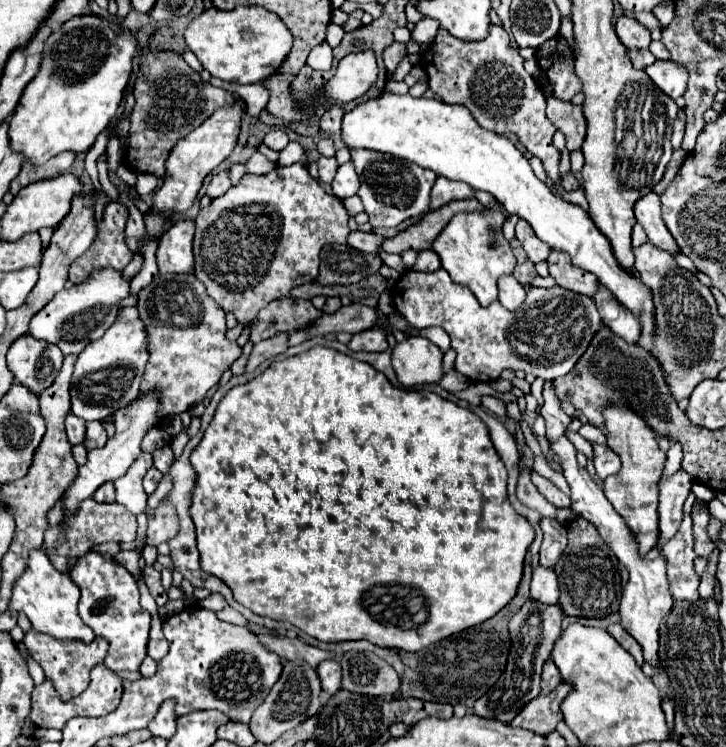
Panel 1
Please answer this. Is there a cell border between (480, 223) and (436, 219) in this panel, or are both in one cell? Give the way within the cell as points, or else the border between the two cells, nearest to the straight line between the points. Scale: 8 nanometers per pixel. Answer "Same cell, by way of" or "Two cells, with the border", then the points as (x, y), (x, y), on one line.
Two cells, with the border (432, 249), (433, 242), (435, 242), (437, 236), (441, 234), (455, 214), (483, 213), (486, 209)

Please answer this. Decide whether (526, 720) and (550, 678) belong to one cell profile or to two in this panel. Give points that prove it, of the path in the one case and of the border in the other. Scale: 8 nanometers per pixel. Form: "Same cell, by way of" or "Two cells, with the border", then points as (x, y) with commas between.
Two cells, with the border (540, 695), (549, 694), (549, 692), (555, 690), (555, 688), (557, 688), (557, 686), (560, 683), (562, 683)

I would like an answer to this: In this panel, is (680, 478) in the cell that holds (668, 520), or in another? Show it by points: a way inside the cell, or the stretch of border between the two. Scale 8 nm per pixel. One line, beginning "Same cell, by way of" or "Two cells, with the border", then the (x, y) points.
Same cell, by way of (667, 519), (673, 485)

